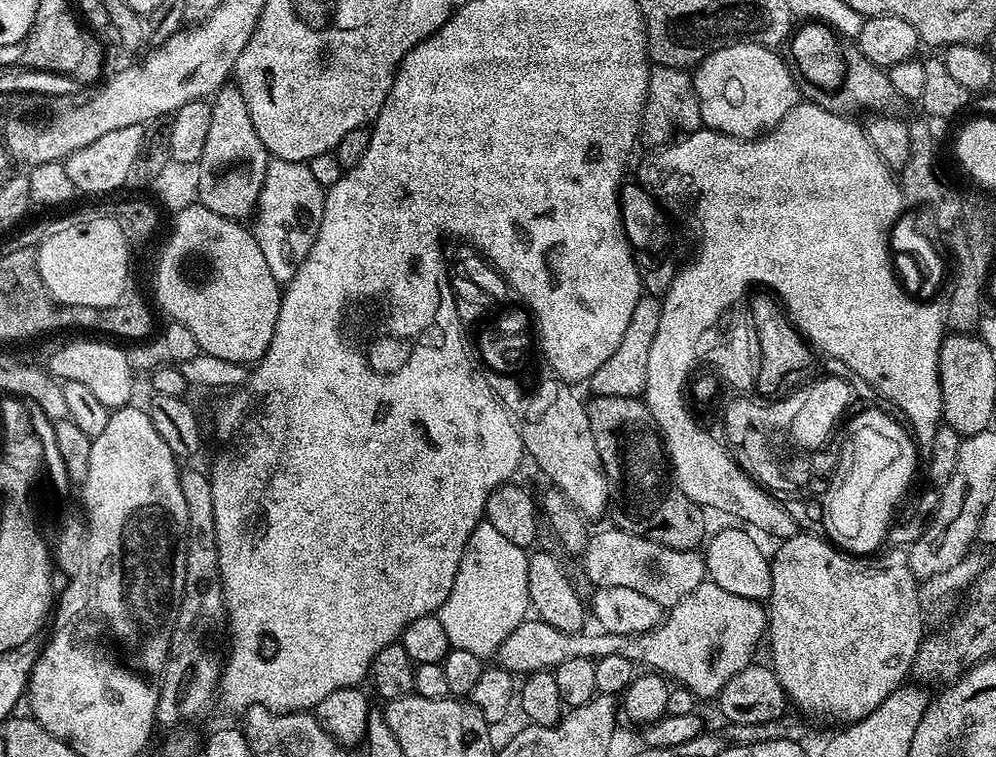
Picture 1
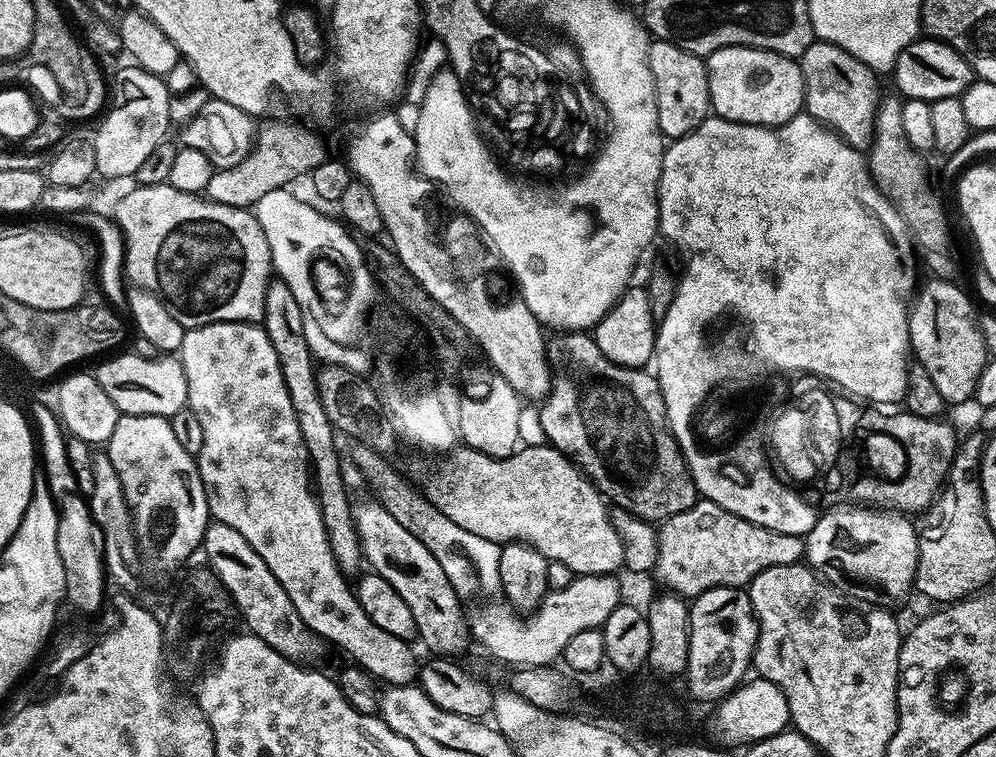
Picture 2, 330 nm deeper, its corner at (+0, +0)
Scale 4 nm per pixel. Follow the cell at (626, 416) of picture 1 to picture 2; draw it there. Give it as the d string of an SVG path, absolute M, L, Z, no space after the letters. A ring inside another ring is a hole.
M584 330L557 331L547 337L546 347L548 366L552 369L552 390L539 405L543 439L575 460L607 501L644 520L662 522L696 504L700 495L668 425L662 390L655 375L644 368L627 368L610 362L598 350L595 335Z

